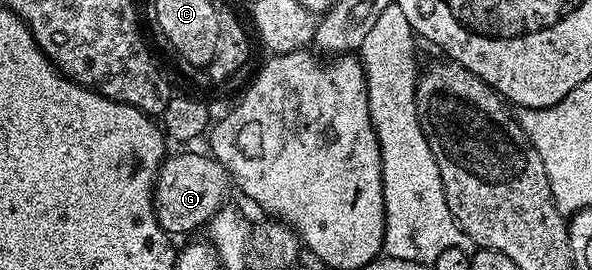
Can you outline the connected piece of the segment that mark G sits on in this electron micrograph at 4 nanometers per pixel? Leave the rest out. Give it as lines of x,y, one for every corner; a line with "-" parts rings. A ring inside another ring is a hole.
206,153
173,154
164,157
159,167
153,197
159,227
169,235
178,236
191,234
198,226
206,227
228,201
227,193
233,190
233,183
227,169

